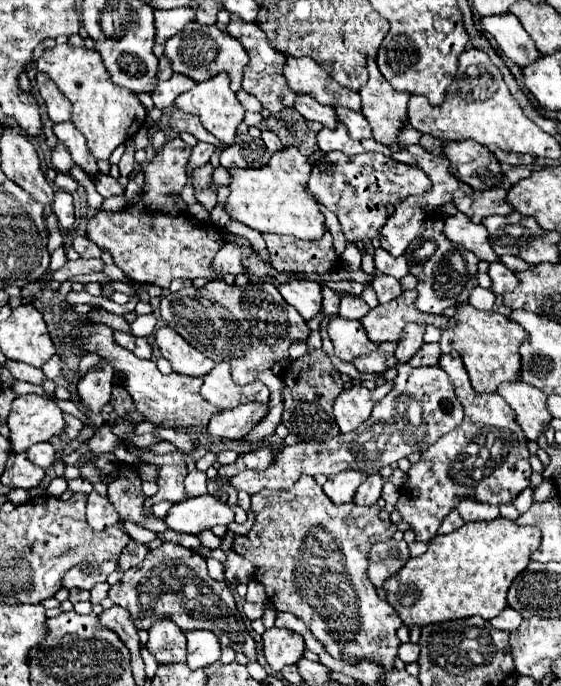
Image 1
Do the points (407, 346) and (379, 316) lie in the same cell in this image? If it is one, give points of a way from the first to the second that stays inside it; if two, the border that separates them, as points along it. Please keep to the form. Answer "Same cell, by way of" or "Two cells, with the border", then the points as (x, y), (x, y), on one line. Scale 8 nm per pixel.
Two cells, with the border (397, 342), (408, 323), (416, 322), (425, 326)

